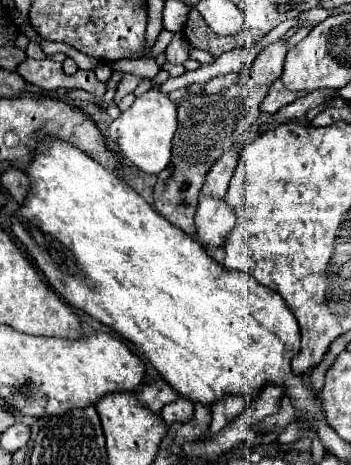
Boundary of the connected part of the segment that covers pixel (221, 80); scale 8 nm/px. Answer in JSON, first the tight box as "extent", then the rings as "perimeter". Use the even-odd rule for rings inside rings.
{"extent":[204,73,238,93],"perimeter":[[[226,73],[226,75],[218,75],[210,81],[204,83],[204,93],[220,93],[224,89],[228,89],[234,81],[238,79],[238,73]]]}

